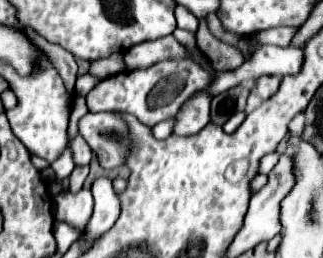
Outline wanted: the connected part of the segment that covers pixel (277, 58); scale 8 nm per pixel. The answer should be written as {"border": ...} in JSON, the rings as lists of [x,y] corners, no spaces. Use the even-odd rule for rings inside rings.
{"border":[[[261,45],[253,55],[243,61],[241,67],[233,71],[219,73],[211,87],[207,91],[211,95],[227,91],[235,85],[241,85],[243,81],[257,79],[261,75],[293,75],[301,69],[303,63],[303,49],[289,45],[289,47],[277,47],[277,45]]]}

